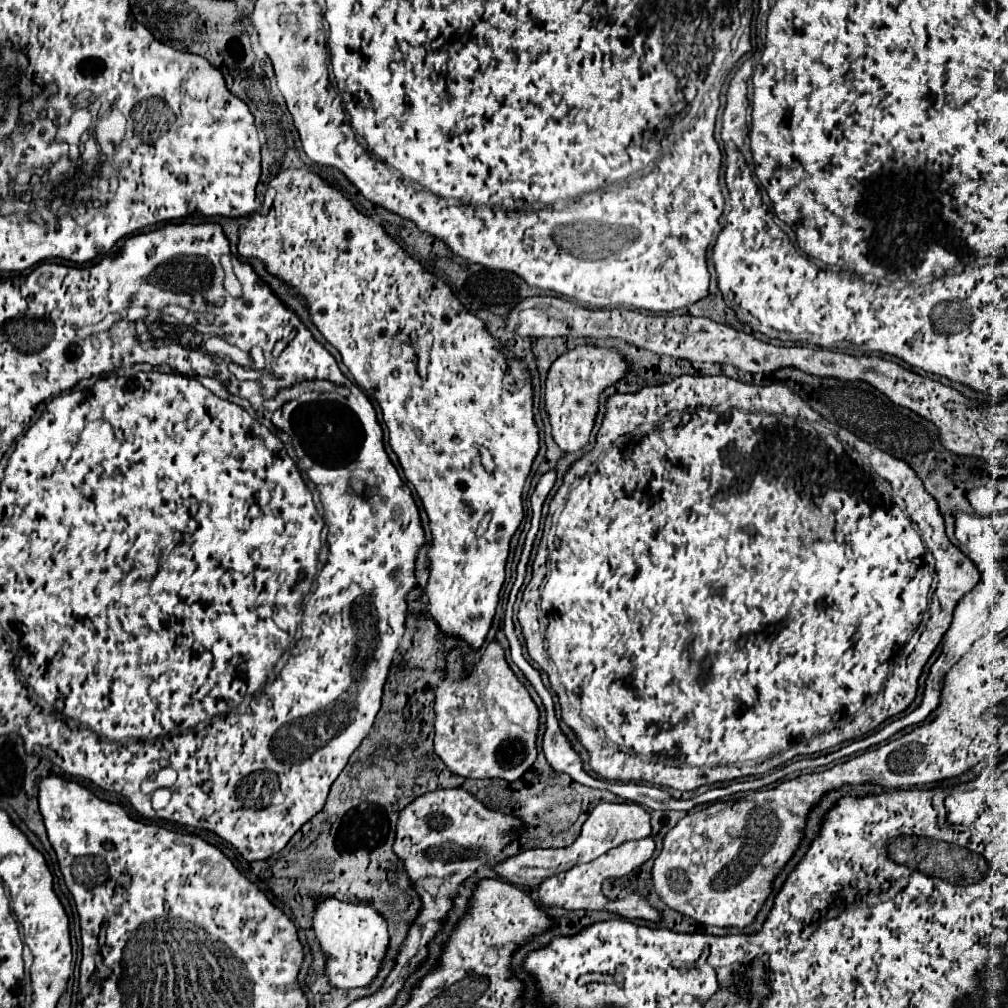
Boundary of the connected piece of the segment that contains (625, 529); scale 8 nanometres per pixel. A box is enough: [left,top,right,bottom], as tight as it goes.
[519,375,981,792]

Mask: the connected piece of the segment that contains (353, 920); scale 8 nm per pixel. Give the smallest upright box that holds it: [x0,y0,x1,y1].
[313,898,389,988]

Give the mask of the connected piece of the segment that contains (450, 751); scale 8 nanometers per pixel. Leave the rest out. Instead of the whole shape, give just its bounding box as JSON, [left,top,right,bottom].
[435,642,539,782]

